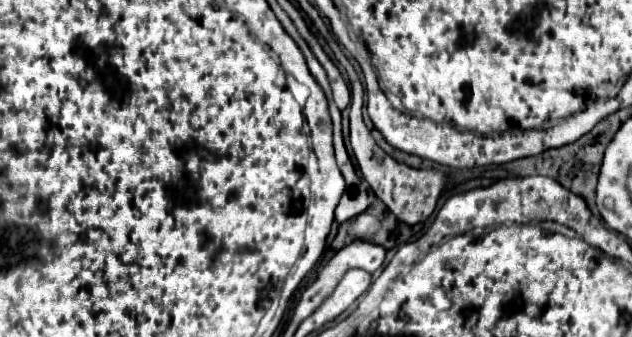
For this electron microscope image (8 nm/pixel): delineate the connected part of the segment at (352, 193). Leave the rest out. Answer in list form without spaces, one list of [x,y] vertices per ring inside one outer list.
[[[331,116],[333,118],[333,140],[335,140],[335,158],[337,158],[337,164],[339,164],[339,170],[347,182],[347,188],[335,208],[335,220],[341,224],[357,214],[361,214],[367,206],[369,206],[369,196],[367,196],[367,190],[365,190],[365,184],[363,180],[357,176],[355,172],[355,166],[345,150],[345,144],[343,144],[343,136],[341,136],[341,116]]]

